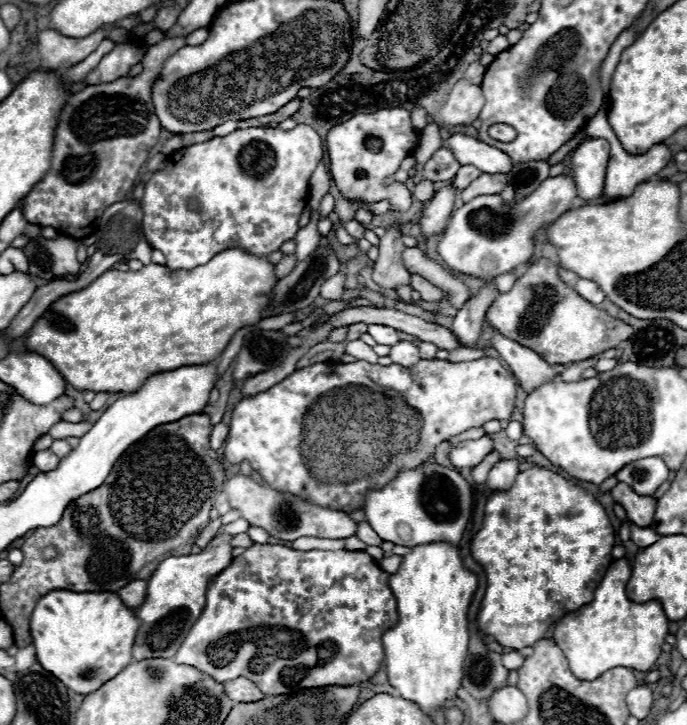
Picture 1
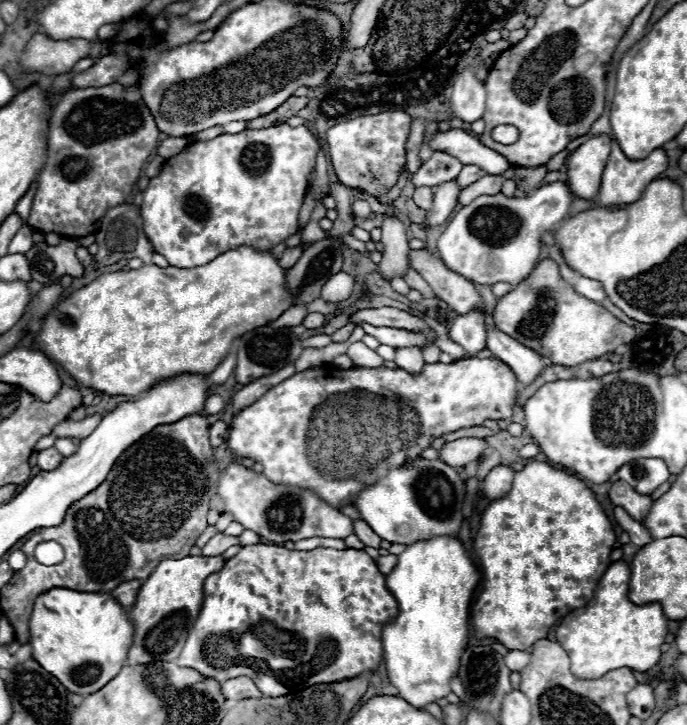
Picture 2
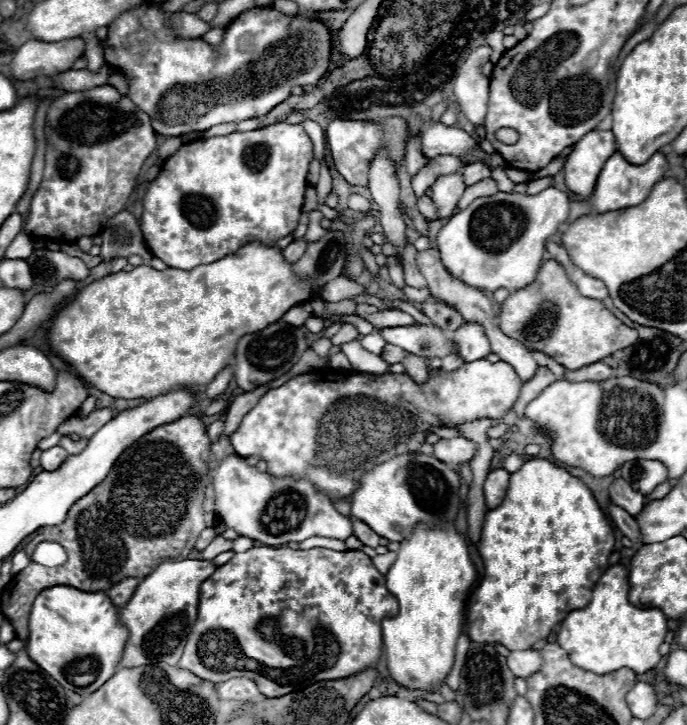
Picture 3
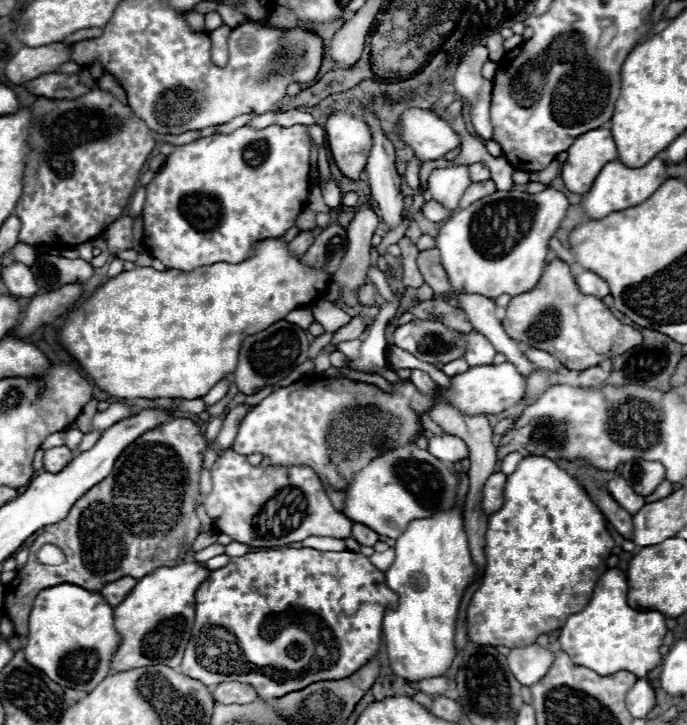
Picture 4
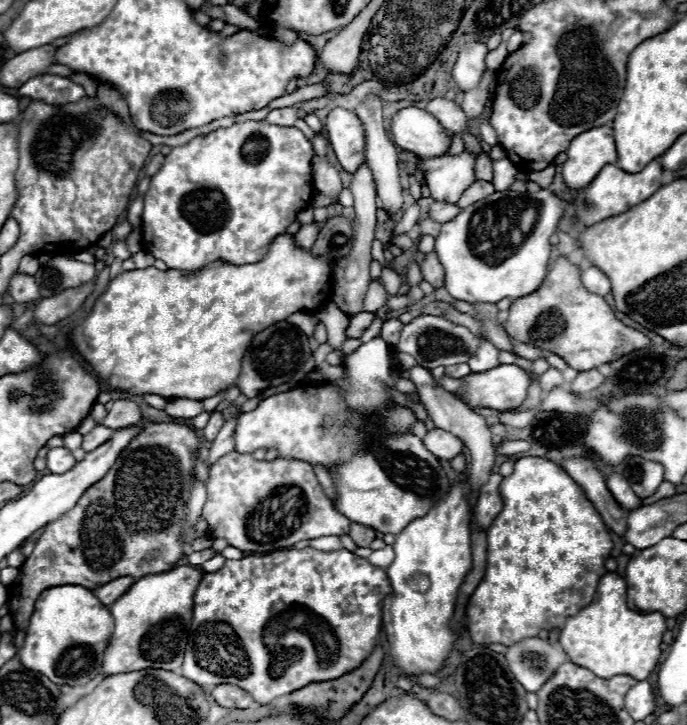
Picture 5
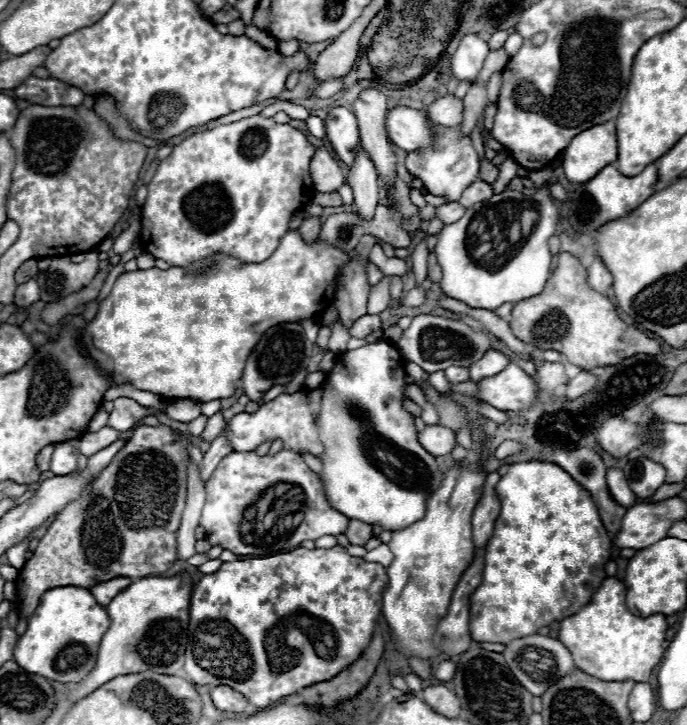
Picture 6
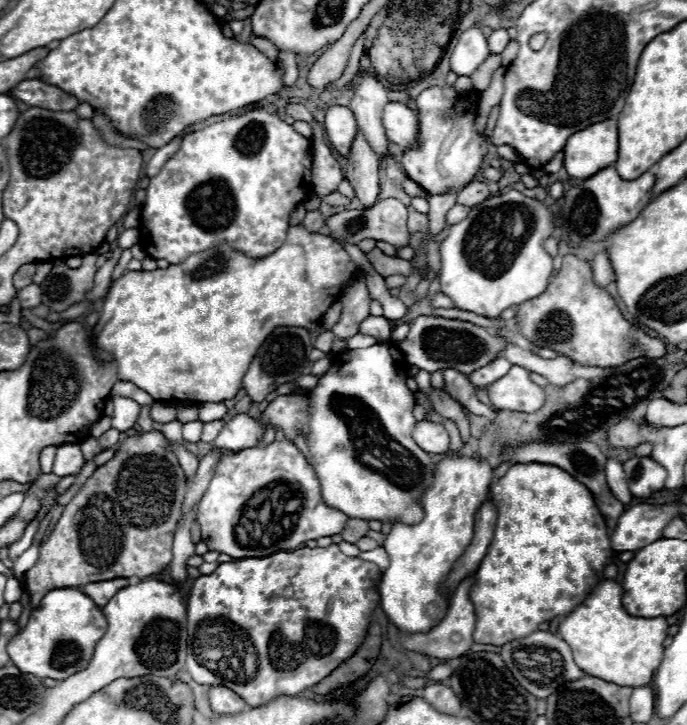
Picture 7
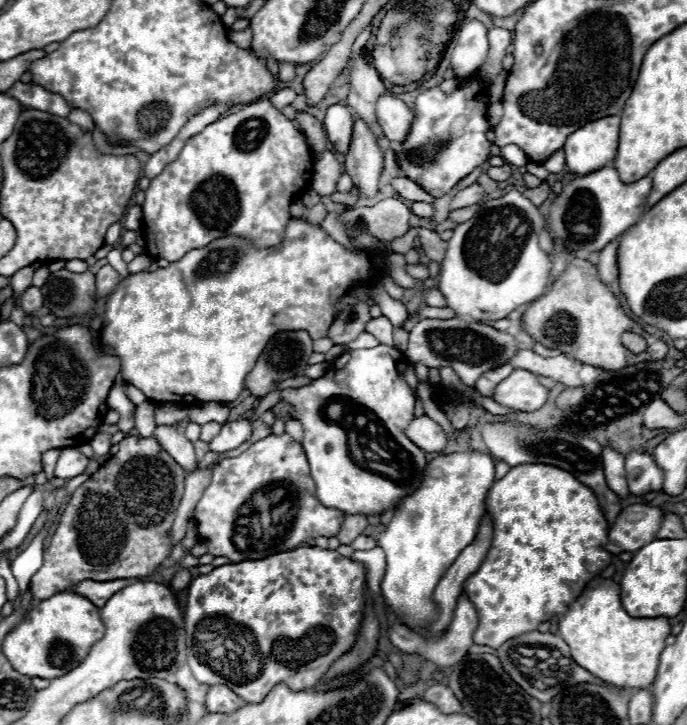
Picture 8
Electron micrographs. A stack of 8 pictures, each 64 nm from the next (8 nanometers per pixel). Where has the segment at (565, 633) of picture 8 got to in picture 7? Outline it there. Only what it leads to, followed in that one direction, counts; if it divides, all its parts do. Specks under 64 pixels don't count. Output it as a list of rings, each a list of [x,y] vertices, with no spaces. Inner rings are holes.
[[[602,580],[586,600],[576,606],[558,626],[560,638],[572,648],[576,664],[590,676],[602,678],[618,686],[648,686],[656,668],[662,662],[668,622],[658,618],[630,616],[622,606],[622,586],[612,580]]]

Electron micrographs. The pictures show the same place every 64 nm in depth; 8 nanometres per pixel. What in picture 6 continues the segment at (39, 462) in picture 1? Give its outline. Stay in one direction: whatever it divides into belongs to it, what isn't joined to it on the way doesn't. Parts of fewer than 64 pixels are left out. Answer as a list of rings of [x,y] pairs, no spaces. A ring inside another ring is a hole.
[[[56,444],[54,446],[54,454],[52,454],[52,462],[50,462],[50,470],[56,476],[66,476],[72,474],[78,468],[78,456],[74,454],[74,448],[70,444]]]

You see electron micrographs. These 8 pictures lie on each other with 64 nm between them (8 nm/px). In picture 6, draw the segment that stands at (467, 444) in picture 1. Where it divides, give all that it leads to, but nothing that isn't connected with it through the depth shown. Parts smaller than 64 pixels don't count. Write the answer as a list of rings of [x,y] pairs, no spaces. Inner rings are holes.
[[[438,424],[426,426],[422,432],[418,432],[418,442],[432,456],[446,456],[454,448],[454,432]]]

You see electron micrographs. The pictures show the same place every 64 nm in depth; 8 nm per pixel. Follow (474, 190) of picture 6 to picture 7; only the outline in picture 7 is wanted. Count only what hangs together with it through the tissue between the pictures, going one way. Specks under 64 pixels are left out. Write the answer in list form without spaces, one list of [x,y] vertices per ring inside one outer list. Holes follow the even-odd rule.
[[[470,182],[456,198],[456,204],[462,204],[462,206],[476,206],[480,202],[484,202],[484,198],[488,198],[490,192],[488,192],[488,186],[484,182]]]

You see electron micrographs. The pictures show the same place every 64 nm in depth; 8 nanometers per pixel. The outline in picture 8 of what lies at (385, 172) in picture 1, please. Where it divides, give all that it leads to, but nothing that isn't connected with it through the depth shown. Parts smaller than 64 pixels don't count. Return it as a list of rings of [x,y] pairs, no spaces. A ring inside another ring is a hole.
[[[334,104],[328,108],[326,118],[324,118],[324,130],[326,130],[332,146],[342,154],[348,152],[350,138],[352,138],[352,126],[354,126],[354,122],[352,122],[352,114],[350,114],[348,106]]]

